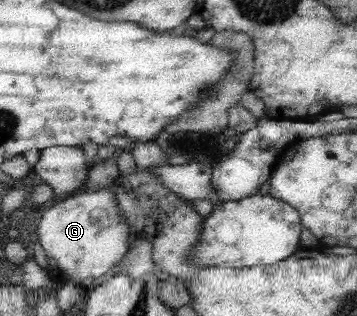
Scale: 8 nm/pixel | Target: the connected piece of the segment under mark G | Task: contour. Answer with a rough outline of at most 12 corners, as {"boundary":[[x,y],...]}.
{"boundary":[[108,188],[49,203],[36,226],[58,283],[91,286],[128,250]]}

